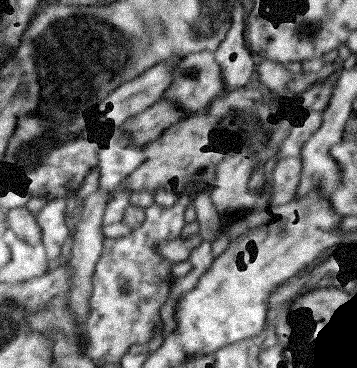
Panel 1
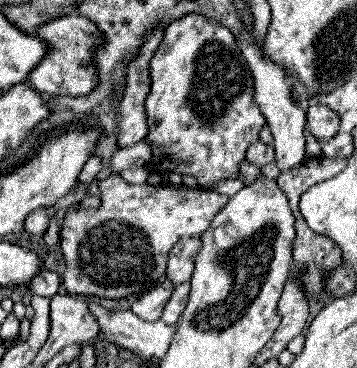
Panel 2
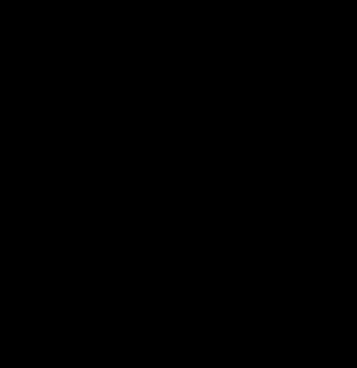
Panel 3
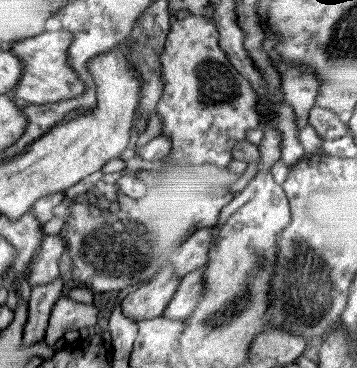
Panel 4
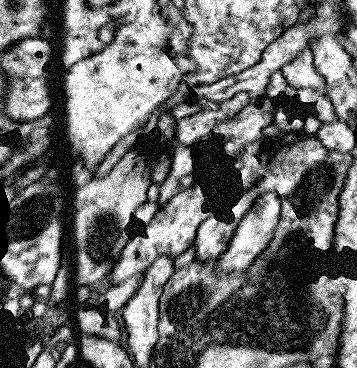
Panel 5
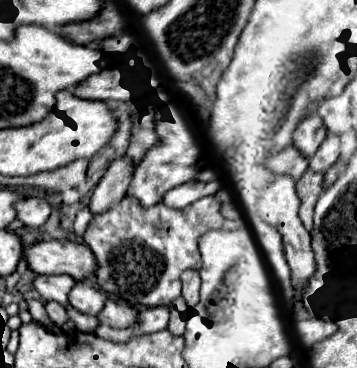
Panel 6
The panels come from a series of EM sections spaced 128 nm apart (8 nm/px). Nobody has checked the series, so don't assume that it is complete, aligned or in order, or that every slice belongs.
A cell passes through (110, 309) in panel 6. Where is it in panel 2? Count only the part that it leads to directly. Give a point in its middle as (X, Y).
(151, 341)

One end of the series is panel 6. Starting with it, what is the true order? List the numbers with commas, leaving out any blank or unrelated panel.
6, 2, 4, 1, 5

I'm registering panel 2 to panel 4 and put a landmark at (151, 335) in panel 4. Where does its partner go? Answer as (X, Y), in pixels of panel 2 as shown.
(164, 339)

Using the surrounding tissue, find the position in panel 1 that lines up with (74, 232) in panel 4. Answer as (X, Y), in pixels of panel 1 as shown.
(278, 147)

